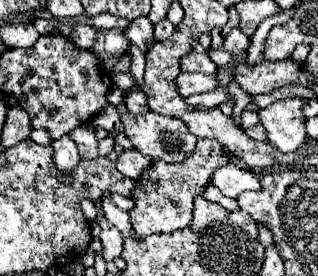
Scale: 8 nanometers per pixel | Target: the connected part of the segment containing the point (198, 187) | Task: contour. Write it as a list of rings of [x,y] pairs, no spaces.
[[[200,138],[192,156],[188,156],[180,164],[160,164],[160,160],[156,160],[152,166],[152,172],[148,172],[144,180],[136,180],[136,192],[132,194],[132,200],[136,202],[136,206],[128,212],[134,234],[138,238],[144,238],[152,234],[186,228],[192,220],[194,198],[204,192],[212,172],[228,162],[230,162],[230,156],[226,154],[226,150],[216,140],[210,140],[210,138]]]

